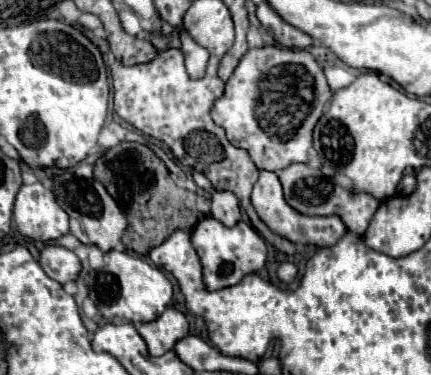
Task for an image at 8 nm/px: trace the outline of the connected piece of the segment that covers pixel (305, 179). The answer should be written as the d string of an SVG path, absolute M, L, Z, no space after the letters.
M290 164L288 168L282 168L278 172L278 176L280 176L280 182L284 186L284 198L292 208L296 208L300 214L308 214L308 216L336 214L336 216L348 220L348 230L354 234L366 232L376 208L380 206L380 200L376 200L372 194L350 192L350 190L334 184L320 170L310 168L308 164Z

